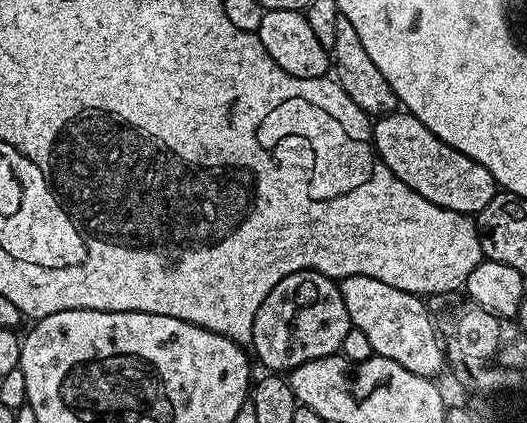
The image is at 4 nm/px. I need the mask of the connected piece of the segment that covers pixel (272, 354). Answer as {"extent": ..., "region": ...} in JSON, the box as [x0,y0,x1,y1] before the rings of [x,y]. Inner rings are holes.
{"extent":[250,271,352,373],"region":[[[294,271],[288,275],[281,276],[277,282],[269,289],[267,295],[261,301],[261,305],[257,309],[257,313],[253,317],[253,329],[251,330],[250,346],[255,347],[255,351],[259,354],[259,359],[264,363],[264,368],[270,369],[275,373],[285,373],[297,365],[309,361],[310,359],[324,359],[326,355],[334,355],[339,351],[339,343],[345,337],[345,333],[350,331],[352,323],[346,313],[346,305],[343,300],[341,290],[338,286],[335,287],[336,280],[330,275],[323,274],[322,271]]]}

